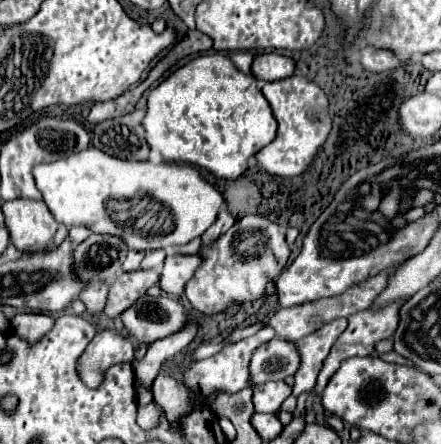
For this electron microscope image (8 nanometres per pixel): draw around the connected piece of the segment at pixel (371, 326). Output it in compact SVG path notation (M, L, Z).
M396 302L396 306L386 306L386 308L378 310L378 312L364 310L364 312L354 314L354 316L348 318L348 322L350 322L348 328L340 334L340 338L338 338L336 344L332 346L332 350L330 350L328 358L324 360L324 366L322 366L320 374L318 374L318 380L316 380L316 386L314 386L316 396L322 396L322 392L324 392L326 384L328 384L330 376L340 368L340 364L342 364L346 358L356 356L356 354L358 354L358 356L368 356L368 354L374 350L374 344L376 344L378 340L388 338L388 336L394 334L396 326L398 326L398 306L402 306L402 304L404 304L404 302Z

